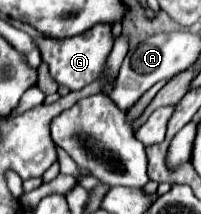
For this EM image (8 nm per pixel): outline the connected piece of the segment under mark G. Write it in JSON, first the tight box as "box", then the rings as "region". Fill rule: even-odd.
{"box":[35,23,113,91],"region":[[[97,23],[89,31],[77,37],[71,37],[67,41],[55,41],[45,37],[37,37],[35,41],[41,49],[43,61],[49,65],[49,71],[59,81],[59,85],[65,85],[71,91],[77,91],[87,83],[95,81],[95,77],[101,77],[103,65],[107,61],[107,53],[111,53],[111,47],[113,47],[113,33],[111,33],[111,25]]]}

